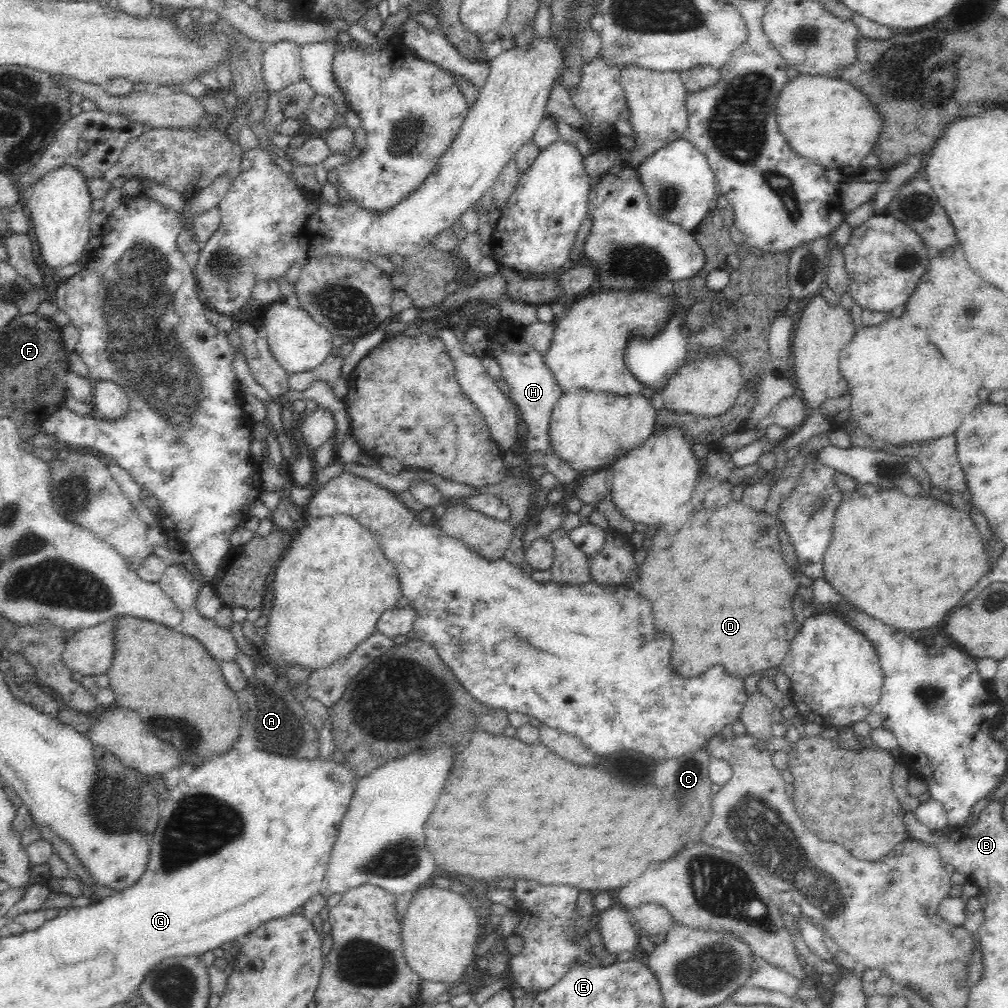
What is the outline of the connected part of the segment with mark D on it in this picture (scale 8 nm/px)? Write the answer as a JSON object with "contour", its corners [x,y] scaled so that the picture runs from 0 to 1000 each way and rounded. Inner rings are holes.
{"contour":[[[735,497],[708,506],[688,506],[686,510],[679,524],[670,529],[653,525],[632,574],[637,581],[635,589],[647,597],[651,625],[665,629],[669,635],[669,643],[665,647],[667,665],[681,673],[692,671],[708,659],[716,659],[722,669],[736,675],[754,667],[767,668],[784,645],[786,634],[793,625],[786,607],[786,593],[791,588],[790,577],[785,563],[780,562],[776,554],[769,511],[759,507],[746,508]],[[744,635],[764,635],[766,651],[760,653],[758,649],[740,649],[738,639]]]}

